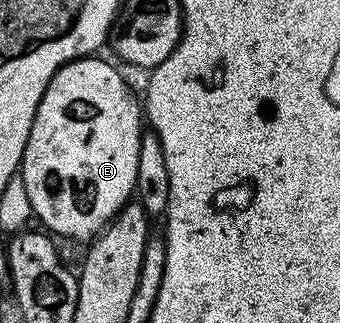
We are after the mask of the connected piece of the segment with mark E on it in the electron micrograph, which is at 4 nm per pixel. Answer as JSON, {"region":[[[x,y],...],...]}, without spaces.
{"region":[[[101,58],[73,60],[58,68],[43,98],[23,150],[19,175],[33,207],[32,215],[41,219],[54,237],[92,241],[130,203],[137,186],[139,146],[143,131],[143,108],[129,93],[125,80]]]}

